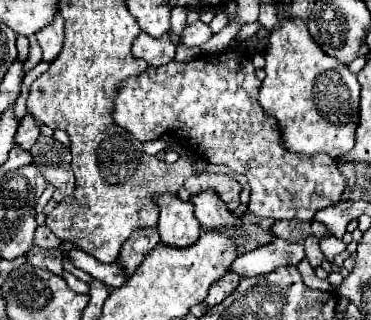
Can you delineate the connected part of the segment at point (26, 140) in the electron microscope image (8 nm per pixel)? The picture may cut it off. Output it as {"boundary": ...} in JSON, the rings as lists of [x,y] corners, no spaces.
{"boundary":[[[26,112],[16,132],[16,144],[20,144],[22,150],[30,150],[32,144],[38,140],[38,136],[40,136],[40,124],[34,120],[30,112]]]}

